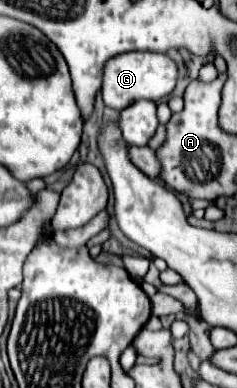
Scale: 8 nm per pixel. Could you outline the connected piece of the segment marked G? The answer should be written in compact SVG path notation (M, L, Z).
M131 51L111 57L103 69L103 87L101 97L107 107L111 109L125 109L127 105L139 99L159 101L167 97L177 83L177 65L165 53L151 53L151 51Z

